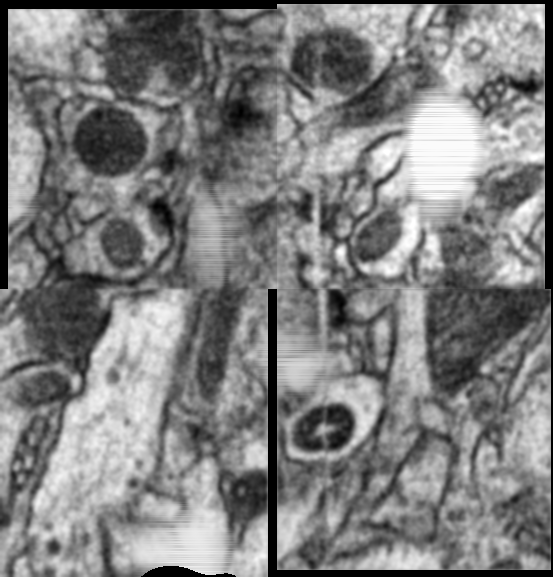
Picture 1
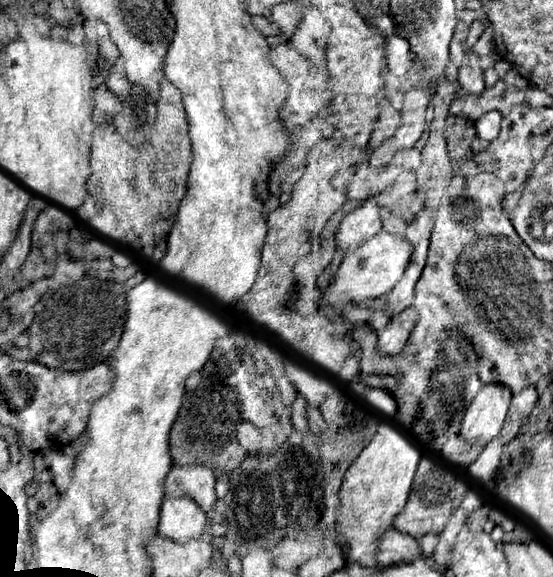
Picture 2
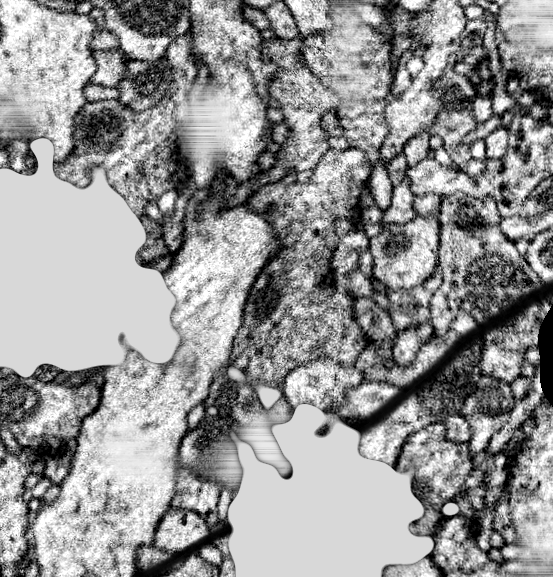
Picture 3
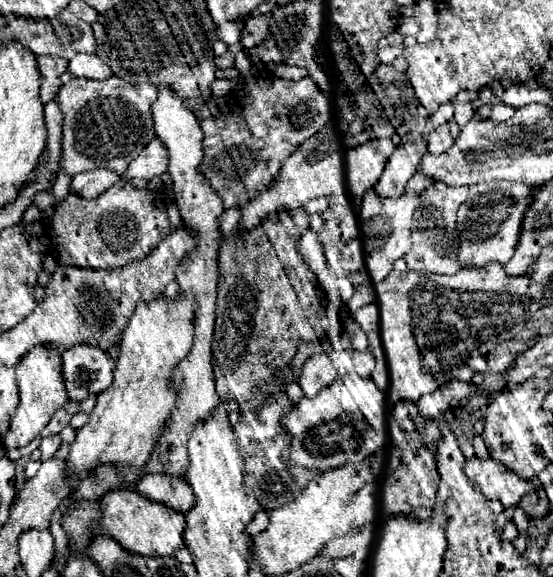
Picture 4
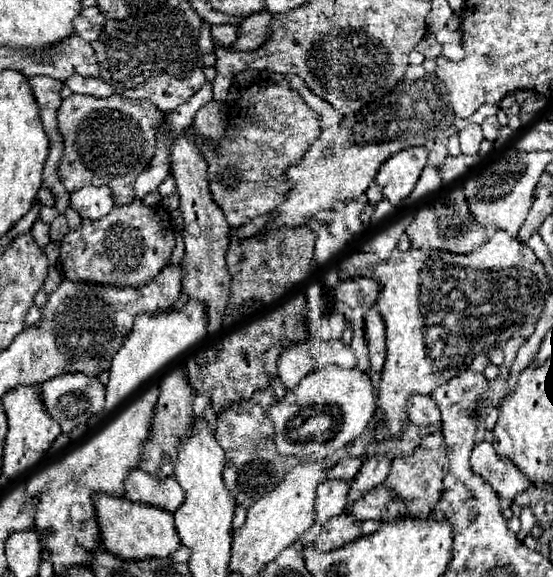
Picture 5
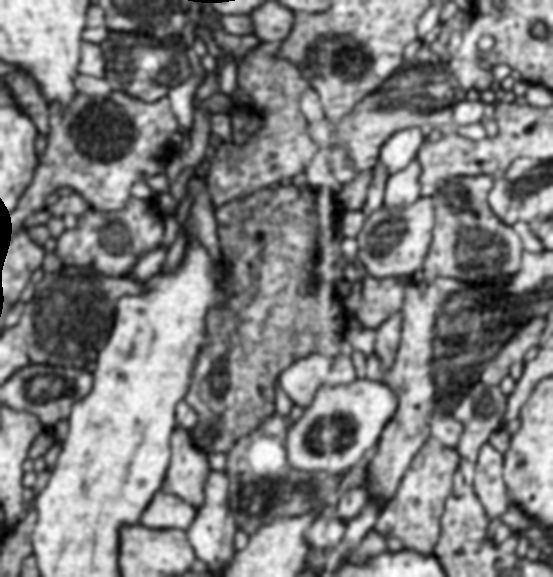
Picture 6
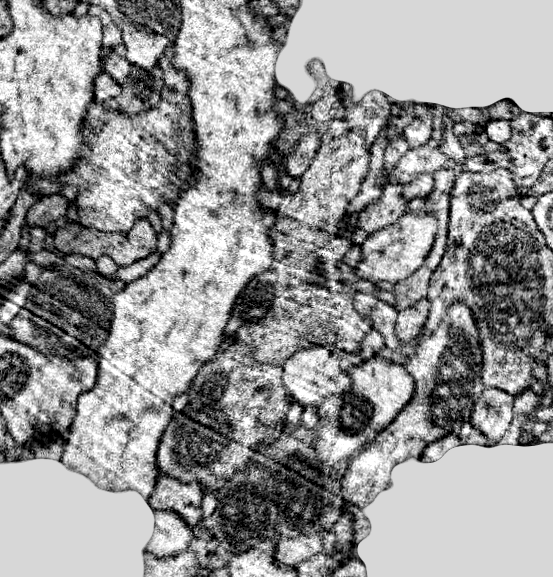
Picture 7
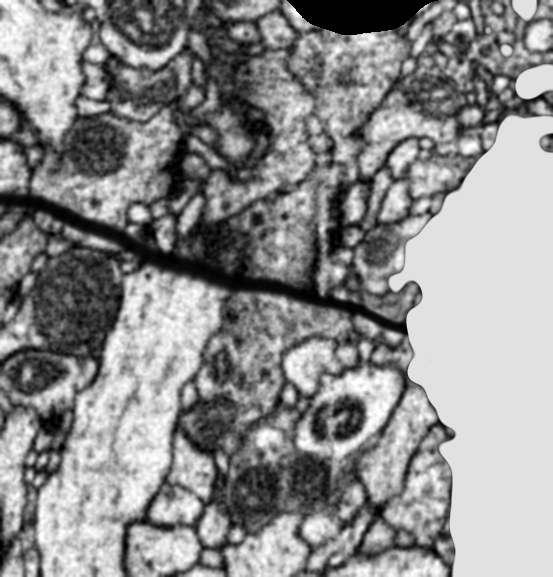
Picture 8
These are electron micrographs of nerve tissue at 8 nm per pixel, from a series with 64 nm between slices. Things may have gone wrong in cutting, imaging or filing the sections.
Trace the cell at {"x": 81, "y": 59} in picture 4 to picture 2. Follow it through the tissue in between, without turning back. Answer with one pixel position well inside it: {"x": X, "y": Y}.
{"x": 108, "y": 104}

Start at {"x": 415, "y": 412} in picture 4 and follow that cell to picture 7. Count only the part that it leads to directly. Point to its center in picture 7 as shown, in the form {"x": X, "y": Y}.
{"x": 472, "y": 439}

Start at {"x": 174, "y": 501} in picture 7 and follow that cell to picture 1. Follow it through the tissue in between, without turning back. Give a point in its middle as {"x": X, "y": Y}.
{"x": 179, "y": 443}

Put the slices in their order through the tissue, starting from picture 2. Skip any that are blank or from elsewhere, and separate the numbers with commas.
2, 7, 3, 8, 6, 1, 5, 4

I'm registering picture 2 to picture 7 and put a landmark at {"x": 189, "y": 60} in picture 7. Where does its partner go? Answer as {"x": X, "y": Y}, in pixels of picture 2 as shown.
{"x": 184, "y": 71}

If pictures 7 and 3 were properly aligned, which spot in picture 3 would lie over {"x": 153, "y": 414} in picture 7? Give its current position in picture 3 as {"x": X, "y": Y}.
{"x": 168, "y": 427}

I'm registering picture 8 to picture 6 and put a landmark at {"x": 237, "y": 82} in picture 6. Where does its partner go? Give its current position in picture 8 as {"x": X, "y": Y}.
{"x": 234, "y": 94}

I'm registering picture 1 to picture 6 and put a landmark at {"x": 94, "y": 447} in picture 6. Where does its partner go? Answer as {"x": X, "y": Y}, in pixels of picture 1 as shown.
{"x": 85, "y": 447}

